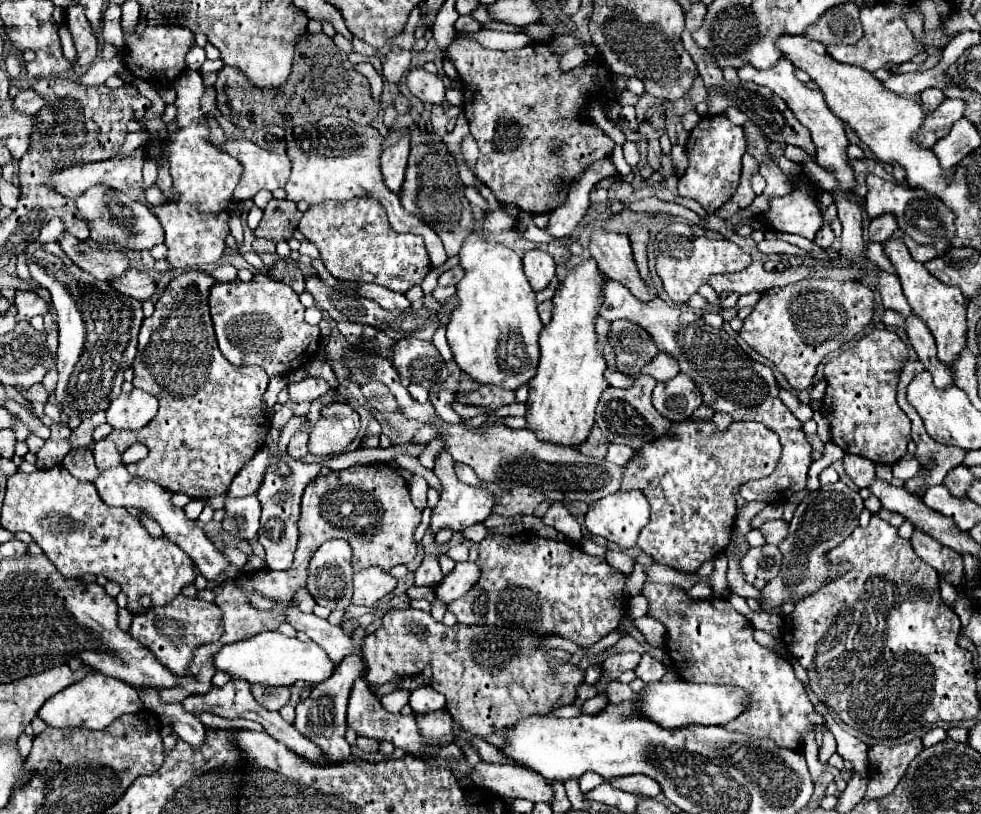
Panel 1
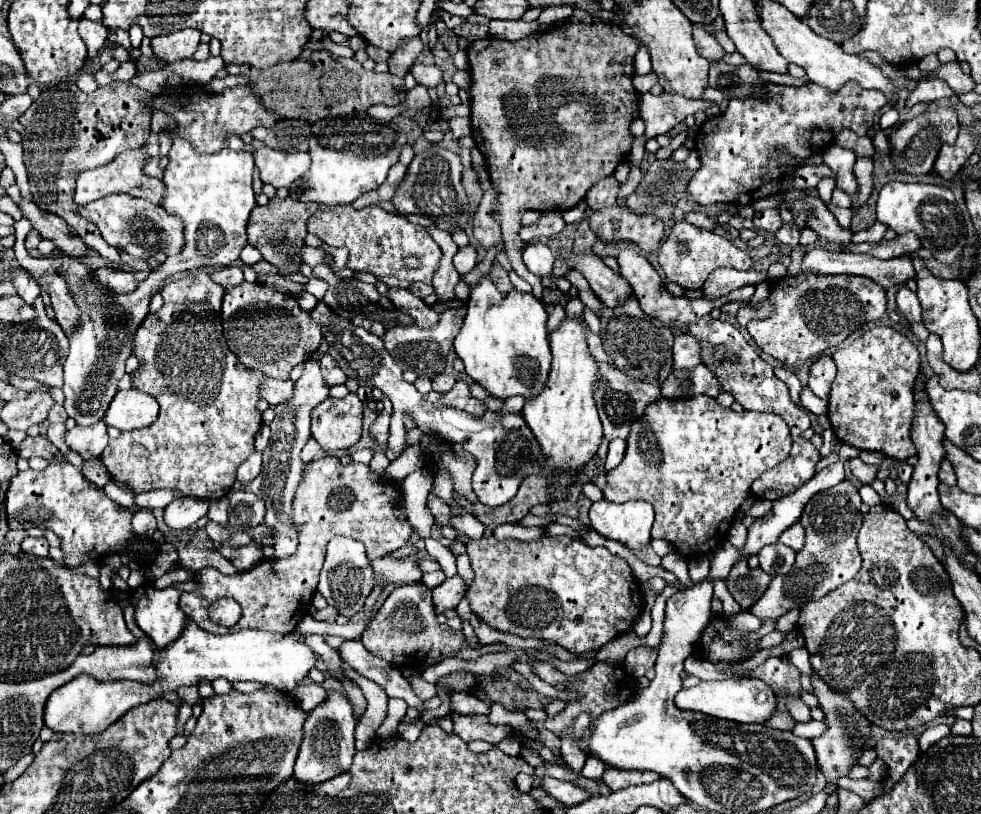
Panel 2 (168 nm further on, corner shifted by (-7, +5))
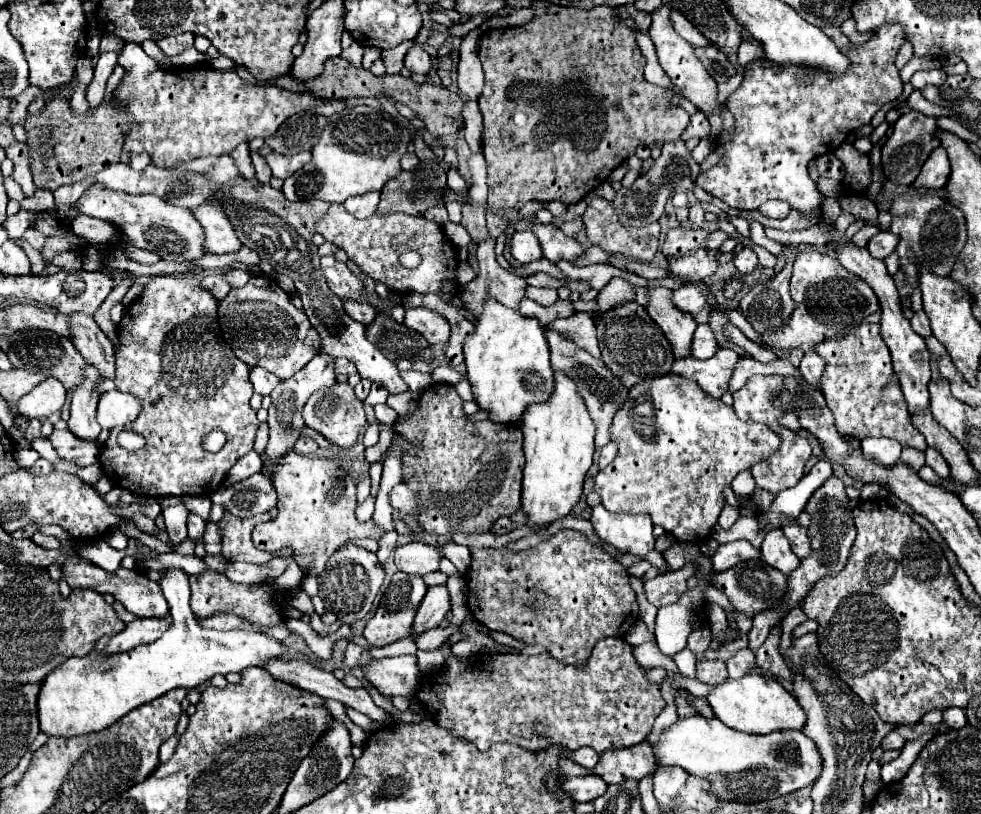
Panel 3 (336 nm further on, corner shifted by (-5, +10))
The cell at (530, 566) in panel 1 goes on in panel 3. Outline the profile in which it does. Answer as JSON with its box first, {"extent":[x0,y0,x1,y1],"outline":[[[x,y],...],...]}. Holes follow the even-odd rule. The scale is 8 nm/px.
{"extent":[466,529,638,665],"outline":[[[562,529],[532,549],[470,549],[472,565],[466,577],[468,609],[474,619],[490,631],[502,631],[528,645],[544,645],[552,657],[564,665],[590,657],[596,641],[604,637],[624,637],[638,619],[636,593],[630,587],[626,567],[604,549],[588,543],[586,535],[574,529]]]}

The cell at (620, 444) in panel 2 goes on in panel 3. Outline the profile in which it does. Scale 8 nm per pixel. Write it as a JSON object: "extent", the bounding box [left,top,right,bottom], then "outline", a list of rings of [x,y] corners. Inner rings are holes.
{"extent":[600,441,618,469],"outline":[[[610,441],[608,445],[604,445],[604,447],[602,447],[602,453],[600,453],[600,469],[608,467],[608,463],[612,463],[612,461],[614,461],[616,451],[618,451],[616,441]]]}

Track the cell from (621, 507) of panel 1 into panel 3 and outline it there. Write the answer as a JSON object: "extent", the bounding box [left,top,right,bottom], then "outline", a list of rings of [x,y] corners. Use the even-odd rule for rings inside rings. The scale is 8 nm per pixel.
{"extent":[590,503,654,557],"outline":[[[602,503],[590,507],[592,509],[592,527],[596,533],[610,545],[614,545],[622,553],[632,553],[644,557],[654,549],[652,521],[648,515],[640,513],[608,513]]]}

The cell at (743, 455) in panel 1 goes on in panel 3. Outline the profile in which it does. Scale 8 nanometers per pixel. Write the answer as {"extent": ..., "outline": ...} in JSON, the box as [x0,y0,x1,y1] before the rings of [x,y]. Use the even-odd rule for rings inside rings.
{"extent":[594,375,780,543],"outline":[[[666,375],[666,377],[658,377],[658,379],[652,379],[652,381],[640,381],[640,385],[634,385],[630,389],[630,395],[628,395],[628,401],[624,403],[624,407],[616,413],[614,417],[614,423],[612,423],[612,439],[618,441],[618,455],[616,459],[606,467],[602,469],[596,479],[594,479],[594,491],[600,495],[602,499],[602,505],[608,509],[608,511],[628,511],[628,513],[648,513],[652,517],[652,523],[654,525],[660,525],[664,527],[666,533],[670,533],[674,537],[676,543],[704,543],[710,539],[712,535],[712,529],[724,509],[724,487],[732,485],[732,479],[744,471],[744,469],[750,469],[754,463],[760,463],[764,459],[768,459],[776,447],[780,447],[780,435],[778,433],[772,433],[772,429],[768,429],[764,423],[748,423],[748,421],[740,421],[734,413],[732,407],[724,405],[720,399],[714,399],[714,397],[708,397],[708,393],[704,393],[694,381],[688,381],[684,377],[678,377],[678,375]]]}

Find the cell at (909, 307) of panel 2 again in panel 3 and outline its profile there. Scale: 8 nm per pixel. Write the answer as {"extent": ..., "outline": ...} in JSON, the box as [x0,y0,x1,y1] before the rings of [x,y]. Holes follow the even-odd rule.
{"extent":[910,311,932,337],"outline":[[[916,311],[914,317],[910,319],[910,323],[912,323],[912,329],[914,329],[918,335],[922,335],[922,337],[932,335],[932,331],[930,331],[930,321],[928,321],[928,317],[926,317],[924,311]]]}

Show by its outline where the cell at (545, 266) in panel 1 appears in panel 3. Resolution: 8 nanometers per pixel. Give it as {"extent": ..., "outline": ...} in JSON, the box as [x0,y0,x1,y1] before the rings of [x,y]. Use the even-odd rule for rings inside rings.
{"extent":[510,231,542,265],"outline":[[[532,231],[514,233],[512,239],[510,239],[510,247],[512,247],[514,259],[516,259],[518,263],[522,263],[522,265],[542,259],[540,243],[538,243],[538,239],[536,239],[536,235],[534,235]]]}

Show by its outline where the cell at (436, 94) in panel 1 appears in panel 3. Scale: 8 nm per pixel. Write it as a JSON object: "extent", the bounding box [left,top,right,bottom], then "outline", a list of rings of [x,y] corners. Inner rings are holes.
{"extent":[406,43,432,75],"outline":[[[418,43],[408,51],[406,55],[406,69],[410,73],[422,73],[422,75],[428,75],[430,69],[432,69],[432,61],[430,61],[430,55],[424,51],[424,47],[420,47]]]}

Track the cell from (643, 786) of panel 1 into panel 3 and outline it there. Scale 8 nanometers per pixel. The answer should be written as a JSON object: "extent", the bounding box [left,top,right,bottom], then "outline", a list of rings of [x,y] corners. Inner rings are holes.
{"extent":[584,741,656,785],"outline":[[[642,741],[636,747],[612,749],[602,753],[598,765],[592,771],[584,769],[584,775],[588,773],[600,775],[610,785],[610,783],[622,783],[626,779],[642,781],[654,771],[656,771],[656,765],[652,759],[652,747]]]}

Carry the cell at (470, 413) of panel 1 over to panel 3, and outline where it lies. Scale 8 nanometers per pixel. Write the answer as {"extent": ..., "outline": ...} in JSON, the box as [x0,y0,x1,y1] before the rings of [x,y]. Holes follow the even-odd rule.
{"extent":[386,391,418,415],"outline":[[[404,391],[404,393],[398,393],[398,395],[390,395],[386,403],[388,403],[398,415],[406,415],[406,413],[410,413],[412,409],[416,409],[416,405],[418,405],[418,395],[412,393],[412,391]]]}

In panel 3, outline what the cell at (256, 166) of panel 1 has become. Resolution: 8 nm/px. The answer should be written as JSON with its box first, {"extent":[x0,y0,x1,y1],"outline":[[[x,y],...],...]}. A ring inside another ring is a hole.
{"extent":[266,151,310,181],"outline":[[[272,151],[270,155],[266,155],[266,163],[272,169],[272,177],[278,177],[282,181],[288,179],[300,167],[304,167],[308,161],[310,161],[310,151],[302,151],[298,155],[280,155]]]}

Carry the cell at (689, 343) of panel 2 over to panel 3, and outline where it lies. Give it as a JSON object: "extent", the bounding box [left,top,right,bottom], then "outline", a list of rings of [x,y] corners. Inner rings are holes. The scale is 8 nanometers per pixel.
{"extent":[690,323,718,359],"outline":[[[706,323],[698,325],[692,345],[690,345],[690,355],[694,359],[710,359],[716,353],[716,349],[718,349],[718,343],[712,335],[712,329]]]}

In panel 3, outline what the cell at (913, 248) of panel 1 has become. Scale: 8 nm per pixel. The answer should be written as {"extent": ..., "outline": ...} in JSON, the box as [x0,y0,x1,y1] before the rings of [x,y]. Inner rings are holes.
{"extent":[868,231,898,259],"outline":[[[880,231],[876,237],[872,237],[868,241],[868,251],[872,253],[872,257],[876,259],[886,259],[898,245],[898,237],[890,231]]]}

